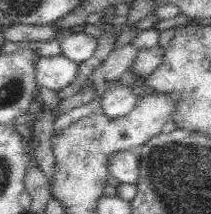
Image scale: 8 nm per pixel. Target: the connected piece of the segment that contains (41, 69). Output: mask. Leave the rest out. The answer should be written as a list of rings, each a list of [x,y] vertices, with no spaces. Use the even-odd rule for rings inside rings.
[[[39,56],[34,62],[35,80],[38,86],[58,91],[74,81],[81,70],[80,64],[68,60],[65,56]]]

